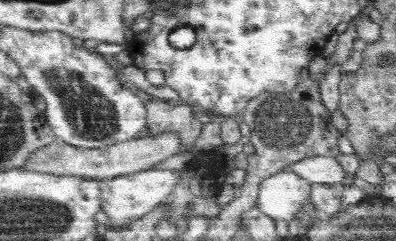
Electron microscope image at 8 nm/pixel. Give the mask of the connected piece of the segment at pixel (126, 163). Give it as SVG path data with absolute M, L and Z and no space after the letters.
M170 132L156 136L138 137L95 149L78 148L59 138L54 138L52 144L48 144L48 146L40 148L38 152L34 152L26 160L26 164L22 166L22 169L54 176L78 176L104 180L148 170L154 164L178 154L178 148L180 148L180 137L176 133Z

